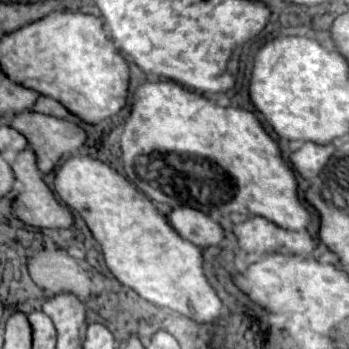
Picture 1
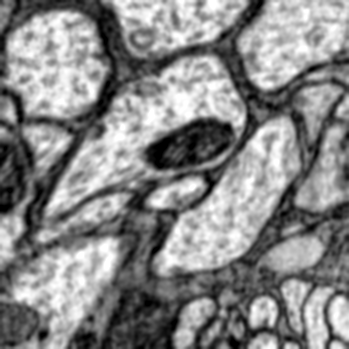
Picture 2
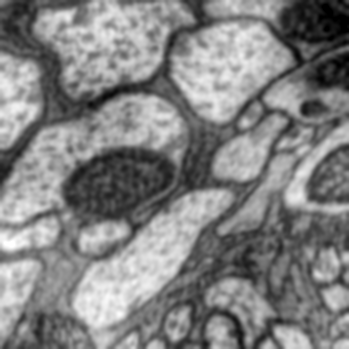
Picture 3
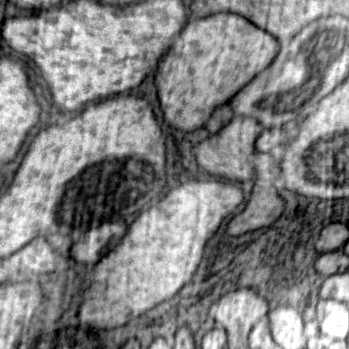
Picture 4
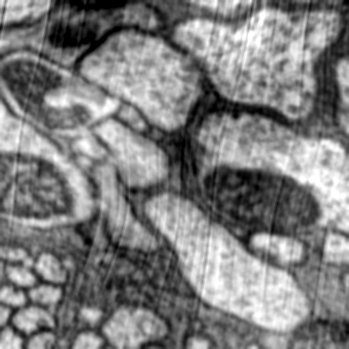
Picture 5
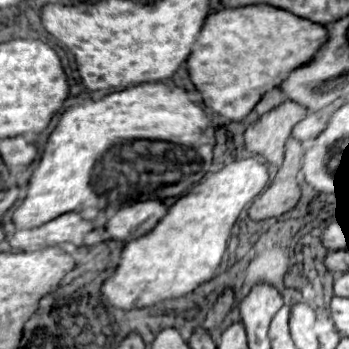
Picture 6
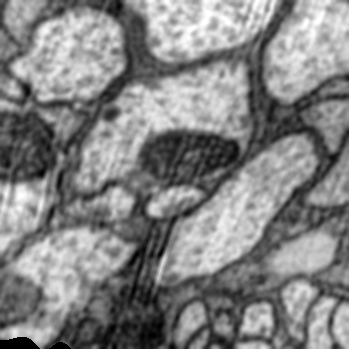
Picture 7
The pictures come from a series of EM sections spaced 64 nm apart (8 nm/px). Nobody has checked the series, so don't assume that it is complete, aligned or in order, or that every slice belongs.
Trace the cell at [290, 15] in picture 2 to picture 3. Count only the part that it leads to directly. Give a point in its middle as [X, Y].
[217, 69]

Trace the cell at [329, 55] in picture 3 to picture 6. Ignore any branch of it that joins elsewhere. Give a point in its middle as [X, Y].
[338, 69]

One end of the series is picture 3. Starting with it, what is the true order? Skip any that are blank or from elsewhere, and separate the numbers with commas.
3, 5, 4, 6, 1, 7, 2

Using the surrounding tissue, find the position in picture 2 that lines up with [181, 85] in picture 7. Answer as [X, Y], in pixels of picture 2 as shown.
[155, 81]

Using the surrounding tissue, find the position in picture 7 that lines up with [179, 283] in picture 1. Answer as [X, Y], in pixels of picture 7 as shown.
[176, 254]

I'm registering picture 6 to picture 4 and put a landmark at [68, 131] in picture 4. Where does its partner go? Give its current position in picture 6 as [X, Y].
[85, 109]

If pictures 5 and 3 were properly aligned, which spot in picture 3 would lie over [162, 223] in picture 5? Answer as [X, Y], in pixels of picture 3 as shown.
[223, 213]

